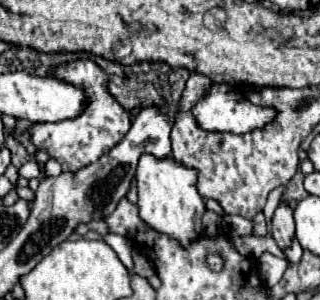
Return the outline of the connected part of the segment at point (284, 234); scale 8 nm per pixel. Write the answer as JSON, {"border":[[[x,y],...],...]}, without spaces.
{"border":[[[279,204],[273,216],[273,238],[277,242],[277,246],[289,248],[295,236],[295,224],[293,224],[293,210],[285,204]]]}

